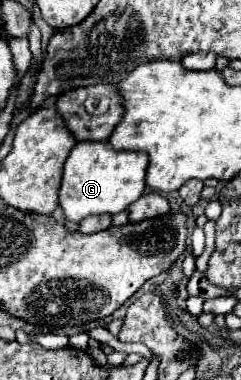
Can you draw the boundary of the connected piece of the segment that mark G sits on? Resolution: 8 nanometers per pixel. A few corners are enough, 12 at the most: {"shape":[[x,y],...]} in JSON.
{"shape":[[78,141],[58,205],[68,221],[116,215],[144,193],[146,153]]}

